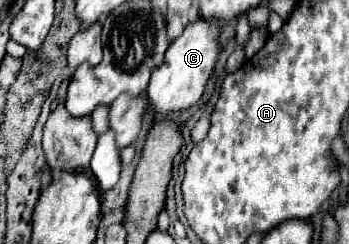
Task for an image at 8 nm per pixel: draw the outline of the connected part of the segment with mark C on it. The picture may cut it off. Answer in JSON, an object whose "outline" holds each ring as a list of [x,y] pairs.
{"outline":[[[198,19],[196,23],[188,23],[184,27],[182,35],[170,43],[162,65],[158,65],[152,71],[146,95],[154,111],[160,111],[160,113],[182,111],[192,107],[202,97],[206,81],[212,75],[220,55],[218,39],[220,39],[218,23],[206,23],[206,19]]]}

